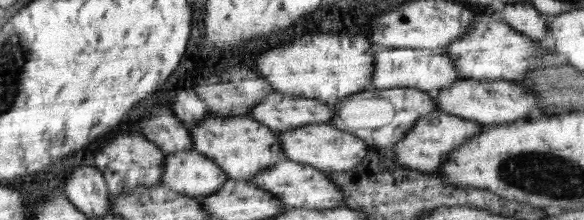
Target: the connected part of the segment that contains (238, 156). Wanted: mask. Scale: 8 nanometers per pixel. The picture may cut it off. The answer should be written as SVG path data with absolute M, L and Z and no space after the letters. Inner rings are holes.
M211 112L210 116L205 116L203 120L188 125L188 128L190 136L194 140L192 150L215 161L227 172L228 177L234 180L254 182L256 175L260 175L260 171L276 166L276 163L284 158L282 142L279 140L278 134L267 125L260 124L259 121L249 118L249 116L224 118Z

